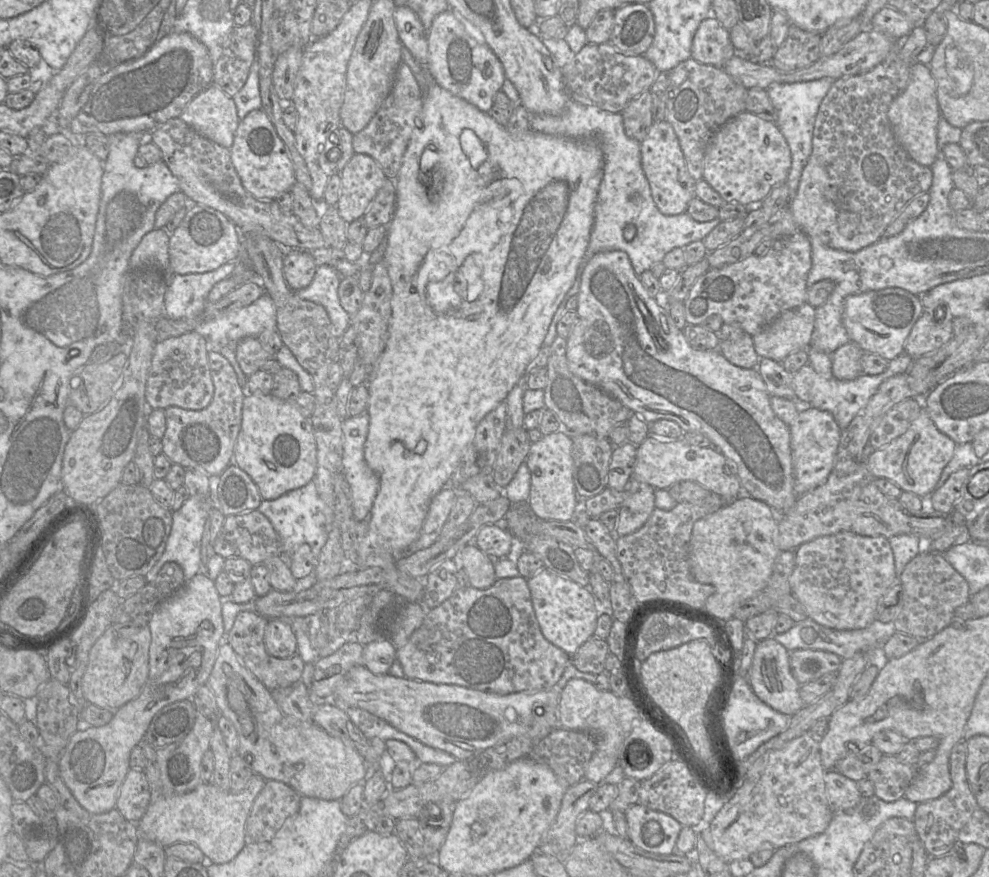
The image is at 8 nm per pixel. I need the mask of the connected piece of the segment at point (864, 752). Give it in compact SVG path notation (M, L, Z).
M849 743L845 756L836 762L834 770L858 782L867 778L882 755L882 752L871 743Z

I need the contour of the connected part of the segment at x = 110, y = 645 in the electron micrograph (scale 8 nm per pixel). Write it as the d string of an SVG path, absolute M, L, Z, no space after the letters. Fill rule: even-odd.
M111 624L90 649L81 684L85 700L100 708L116 711L134 699L148 677L150 642L148 625Z

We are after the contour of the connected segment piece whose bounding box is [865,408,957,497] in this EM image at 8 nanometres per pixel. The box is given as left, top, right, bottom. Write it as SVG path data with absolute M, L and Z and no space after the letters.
M922 408L907 430L883 448L874 450L865 465L875 478L886 478L902 491L919 497L932 493L937 487L941 473L954 454L957 443L942 433Z

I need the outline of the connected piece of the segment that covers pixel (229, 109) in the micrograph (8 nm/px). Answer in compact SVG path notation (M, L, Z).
M212 84L199 93L179 116L197 133L230 149L239 125L233 99Z

